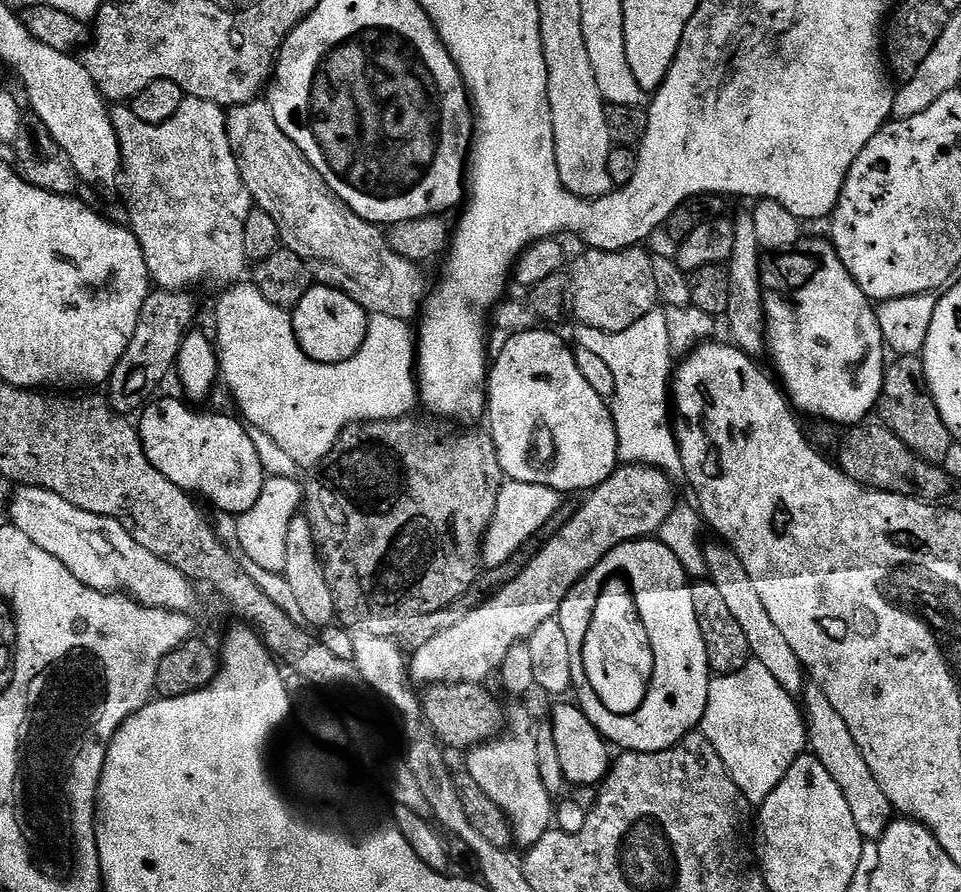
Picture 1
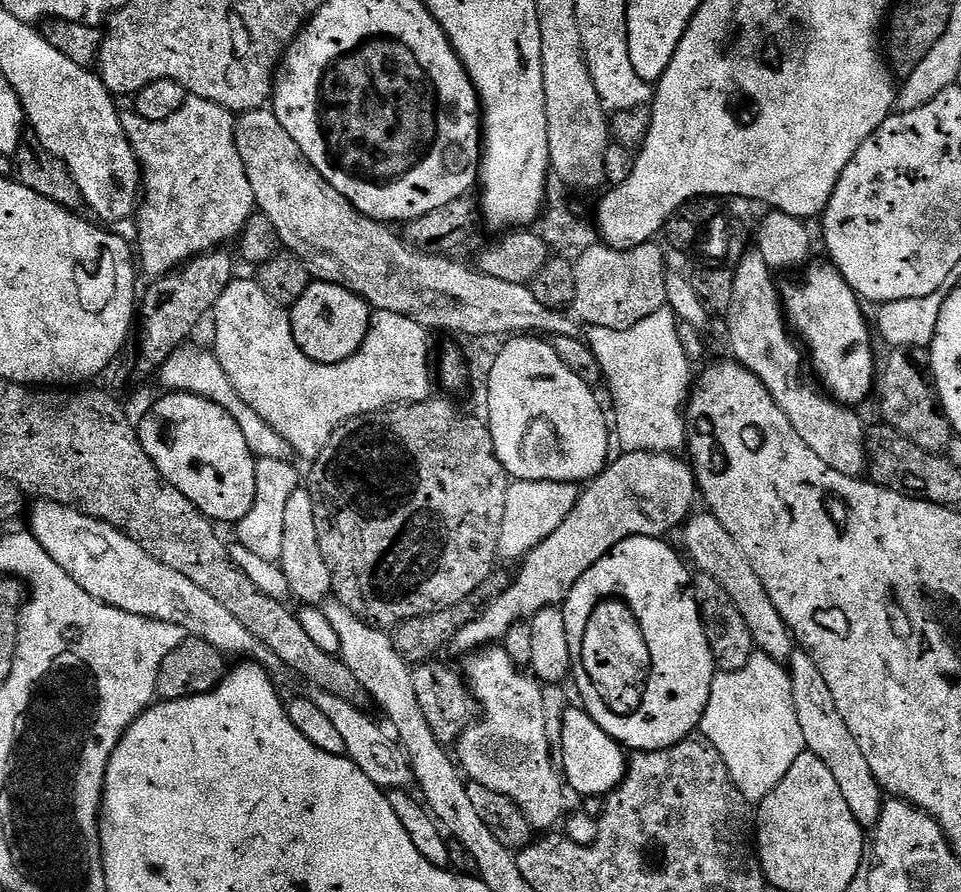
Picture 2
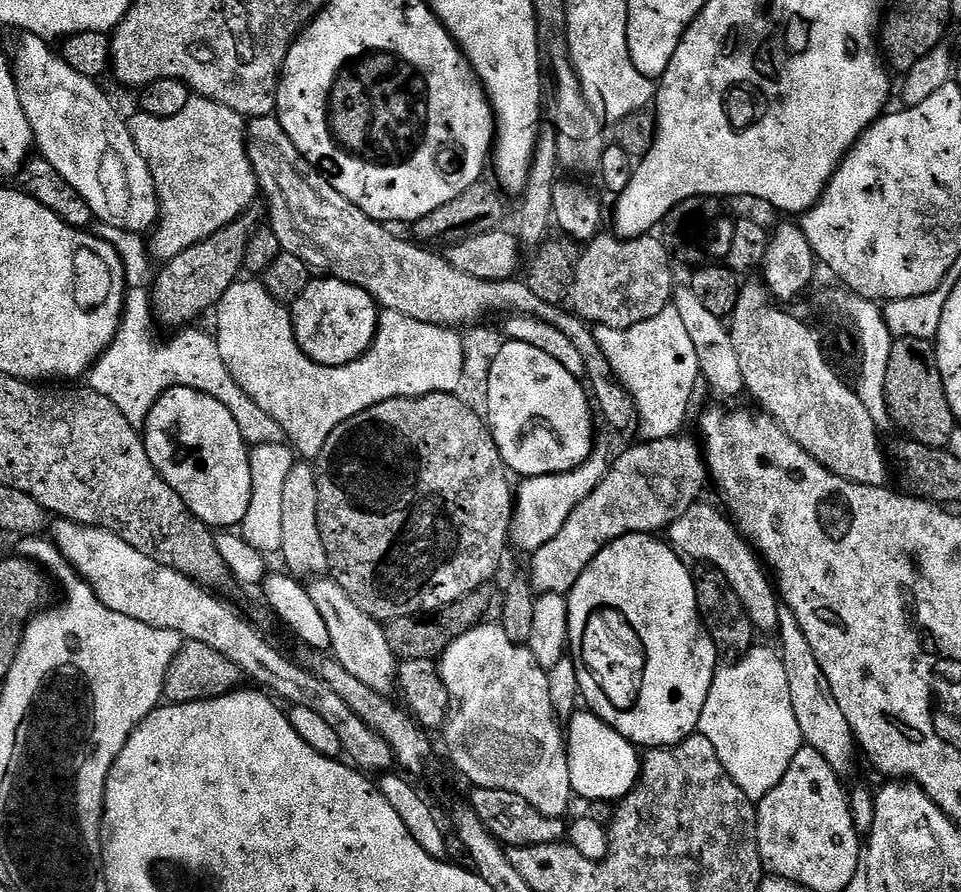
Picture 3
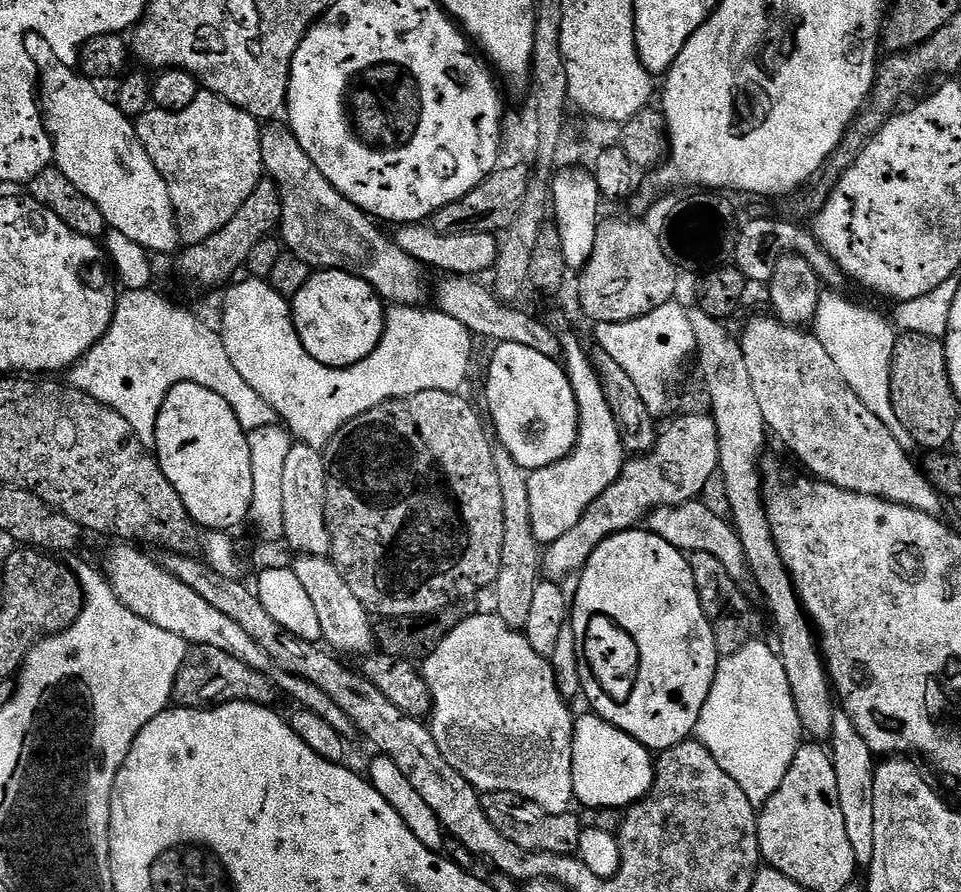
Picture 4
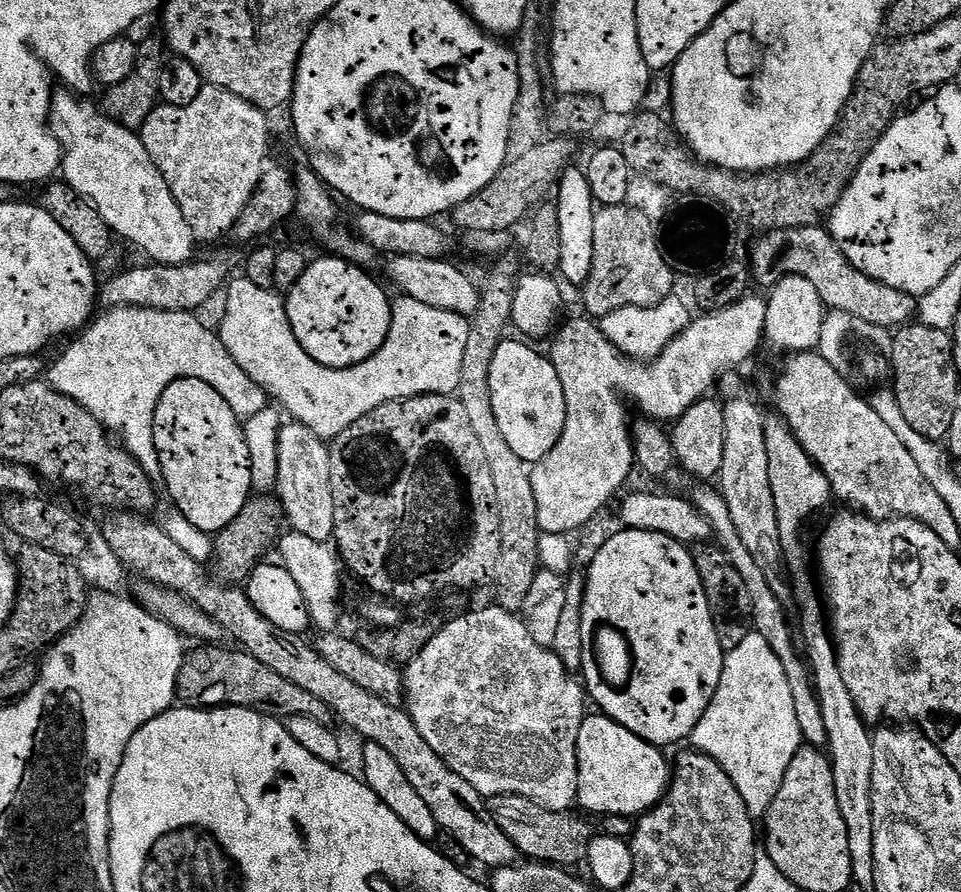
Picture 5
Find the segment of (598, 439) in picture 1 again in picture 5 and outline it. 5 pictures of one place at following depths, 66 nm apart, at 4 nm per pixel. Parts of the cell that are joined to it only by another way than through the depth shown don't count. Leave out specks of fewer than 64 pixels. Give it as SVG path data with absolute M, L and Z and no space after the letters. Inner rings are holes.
M503 339L494 354L490 397L498 427L511 449L522 460L535 462L546 458L560 441L566 426L566 394L562 394L562 382L558 382L558 370L554 370L551 359L535 352L531 343L515 339Z

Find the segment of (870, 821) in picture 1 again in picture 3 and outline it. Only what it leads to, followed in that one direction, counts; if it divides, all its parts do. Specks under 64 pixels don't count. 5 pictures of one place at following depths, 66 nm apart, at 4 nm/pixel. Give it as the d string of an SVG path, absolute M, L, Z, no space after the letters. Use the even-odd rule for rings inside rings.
M783 606L778 610L779 636L778 651L782 658L782 666L786 666L786 679L790 686L790 706L794 706L794 718L798 718L798 730L802 730L804 743L807 747L818 750L818 754L822 754L822 758L830 762L833 770L841 774L847 773L848 755L852 751L855 753L858 748L856 738L850 730L850 722L846 722L846 714L842 714L842 709L838 707L834 690L830 690L830 682L826 682L826 674L822 674L822 666L818 666L818 658L814 658L814 649L810 646L806 634L802 634L802 626L798 626L798 618L794 618L792 611Z

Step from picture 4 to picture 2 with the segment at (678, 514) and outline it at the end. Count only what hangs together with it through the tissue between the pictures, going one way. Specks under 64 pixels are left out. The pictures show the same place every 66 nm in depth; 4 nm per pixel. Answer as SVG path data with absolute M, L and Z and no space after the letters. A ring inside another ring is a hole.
M712 513L697 514L691 515L682 528L684 546L693 560L691 563L694 566L696 564L703 575L714 578L714 582L718 582L718 586L722 586L726 594L730 594L734 606L738 606L738 614L742 614L742 618L746 618L746 626L750 626L756 648L774 660L788 661L794 651L792 631L788 629L786 622L782 622L782 614L774 610L774 602L770 602L770 594L766 594L762 578L754 574L754 566L750 565L749 558L739 549L738 542L730 537L726 528Z

